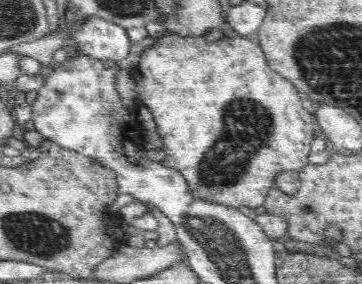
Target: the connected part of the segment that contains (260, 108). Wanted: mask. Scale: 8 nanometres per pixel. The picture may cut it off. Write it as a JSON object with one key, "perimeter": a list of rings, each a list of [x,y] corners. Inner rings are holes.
{"perimeter":[[[166,32],[161,38],[153,38],[153,44],[143,51],[139,57],[139,63],[131,74],[136,83],[134,89],[135,99],[151,111],[155,127],[157,127],[156,132],[159,133],[163,141],[163,147],[161,148],[161,151],[165,153],[163,161],[168,166],[173,166],[174,169],[181,171],[181,175],[188,179],[189,187],[196,197],[222,203],[225,206],[237,207],[237,209],[240,207],[257,208],[265,204],[267,193],[269,189],[273,188],[273,181],[275,181],[277,173],[281,173],[281,171],[300,171],[310,164],[307,157],[311,153],[311,143],[313,143],[313,137],[315,137],[313,121],[316,118],[313,113],[303,108],[301,95],[298,93],[297,88],[268,64],[268,58],[265,57],[260,44],[253,43],[250,38],[225,36],[210,41],[206,40],[203,35],[181,37],[177,33]]]}

